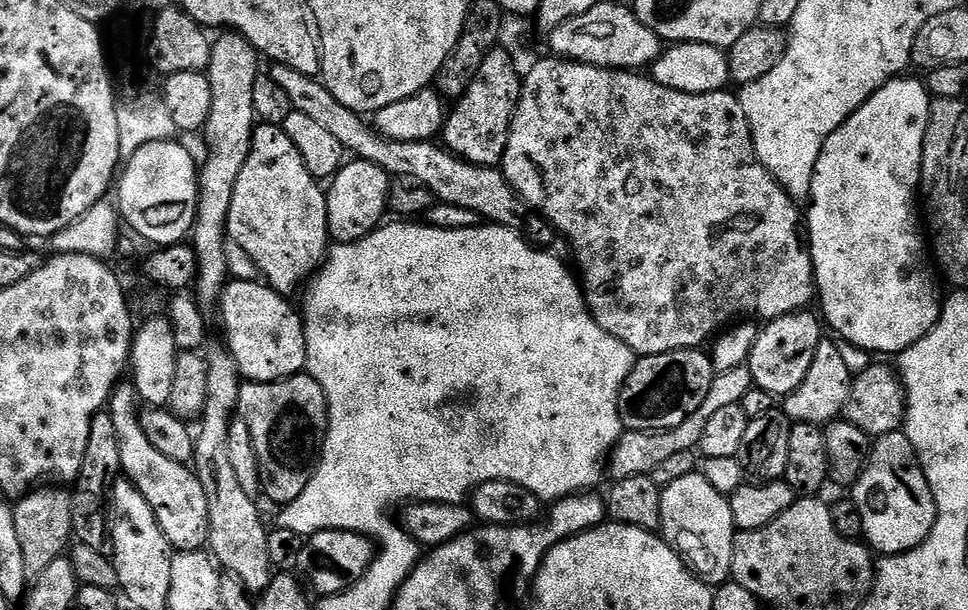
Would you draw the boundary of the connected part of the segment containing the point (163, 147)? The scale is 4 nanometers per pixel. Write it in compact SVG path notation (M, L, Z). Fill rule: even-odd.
M175 139L155 140L142 146L133 156L127 157L126 167L118 180L118 188L120 184L118 212L123 223L125 225L128 223L142 239L156 244L152 246L171 246L181 243L191 233L196 222L196 206L200 199L198 160L196 164L195 158L182 145L176 143Z

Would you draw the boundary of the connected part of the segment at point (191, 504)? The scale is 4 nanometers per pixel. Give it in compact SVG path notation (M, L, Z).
M113 395L110 411L114 426L118 430L120 468L123 475L131 480L133 489L142 494L150 510L154 510L154 518L162 534L177 553L201 551L208 542L210 522L210 510L206 502L206 492L202 490L202 482L189 465L187 468L186 465L179 464L179 459L159 453L150 444L142 432L138 407L136 408L137 401L131 395L120 395Z

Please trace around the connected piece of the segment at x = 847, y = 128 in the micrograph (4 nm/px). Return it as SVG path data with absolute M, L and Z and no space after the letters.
M897 78L882 85L853 116L849 116L843 126L838 130L834 130L834 134L830 134L830 138L822 146L822 154L818 154L818 162L814 166L814 174L812 175L812 195L806 204L806 207L808 207L808 212L806 208L806 247L812 258L818 304L820 300L820 308L824 311L824 316L822 315L823 323L827 327L829 324L837 332L835 335L845 345L853 344L854 347L861 348L864 352L893 352L893 354L899 354L906 351L910 346L918 343L935 326L942 307L942 296L936 293L936 284L932 281L927 266L924 265L924 252L926 256L925 237L922 232L922 237L920 237L920 232L916 229L920 163L924 157L924 135L928 129L928 119L932 113L933 97L930 95L923 79L904 79L908 78Z

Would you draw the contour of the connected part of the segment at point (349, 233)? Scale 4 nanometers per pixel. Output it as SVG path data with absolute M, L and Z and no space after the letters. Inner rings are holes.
M353 159L351 163L345 163L340 171L331 177L326 188L328 234L336 244L356 244L362 238L366 238L381 227L385 219L384 212L389 211L389 174L383 172L378 166L374 166L374 162Z

